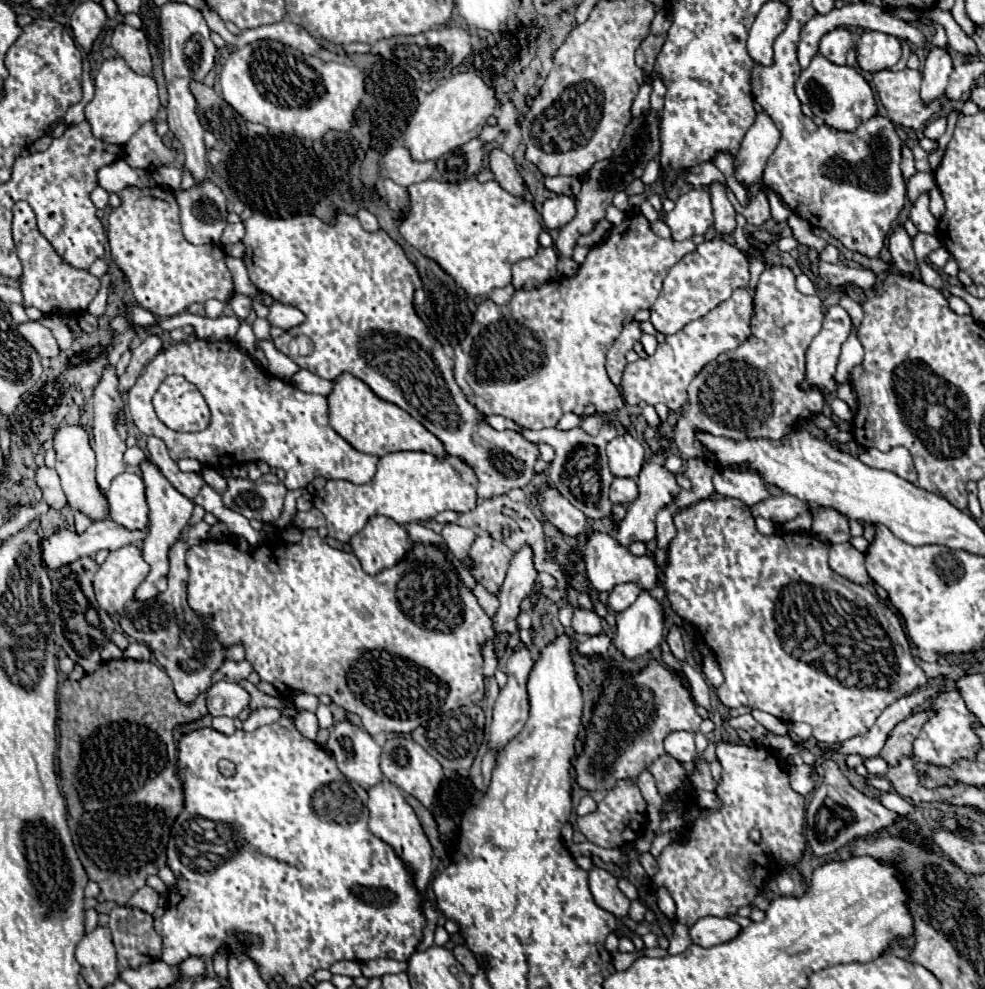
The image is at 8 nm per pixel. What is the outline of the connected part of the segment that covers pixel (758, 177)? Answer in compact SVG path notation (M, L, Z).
M758 112L754 124L746 132L738 156L734 158L734 172L744 186L762 182L762 172L774 148L778 146L780 130L766 112Z

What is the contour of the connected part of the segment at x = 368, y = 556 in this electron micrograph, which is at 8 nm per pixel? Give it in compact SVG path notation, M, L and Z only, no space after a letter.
M374 516L350 540L350 546L358 556L364 572L376 576L382 570L402 562L412 548L412 540L404 526L386 516Z

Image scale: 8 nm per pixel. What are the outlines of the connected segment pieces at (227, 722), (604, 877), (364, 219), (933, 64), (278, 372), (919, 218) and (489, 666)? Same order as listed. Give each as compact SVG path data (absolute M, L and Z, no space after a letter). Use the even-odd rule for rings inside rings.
M220 716L220 718L214 718L214 722L212 722L212 728L214 730L218 730L220 734L226 734L226 736L230 736L236 728L234 728L234 722L230 720L230 718L226 718L226 716Z
M602 868L590 870L590 890L600 908L614 914L618 920L628 916L630 898L626 898L626 894L616 886L616 878L610 872Z
M358 212L358 220L360 220L362 228L368 230L368 232L378 232L378 230L380 230L376 216L370 214L370 212Z
M932 48L926 56L922 70L922 88L920 98L924 104L932 104L940 96L944 96L944 88L952 74L952 58L942 48Z
M260 342L260 348L264 350L264 354L266 354L266 358L268 358L268 370L274 374L274 376L278 376L278 378L282 378L282 380L290 380L298 370L300 370L300 366L292 360L292 358L288 358L286 354L282 354L280 350L276 350L274 346L272 346L272 342Z
M928 194L918 196L918 200L912 204L910 220L914 222L914 226L916 226L920 232L926 232L926 234L934 234L934 232L936 232L938 220L936 220L936 218L930 214L930 210L928 210Z
M488 640L482 646L482 658L484 658L484 676L490 678L494 676L498 668L498 654L496 654L496 642Z

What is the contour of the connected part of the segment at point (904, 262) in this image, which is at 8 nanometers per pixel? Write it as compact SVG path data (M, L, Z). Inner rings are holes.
M904 226L896 228L890 236L890 254L892 254L892 264L900 274L912 276L916 270L916 256L912 250L912 240L908 238Z

